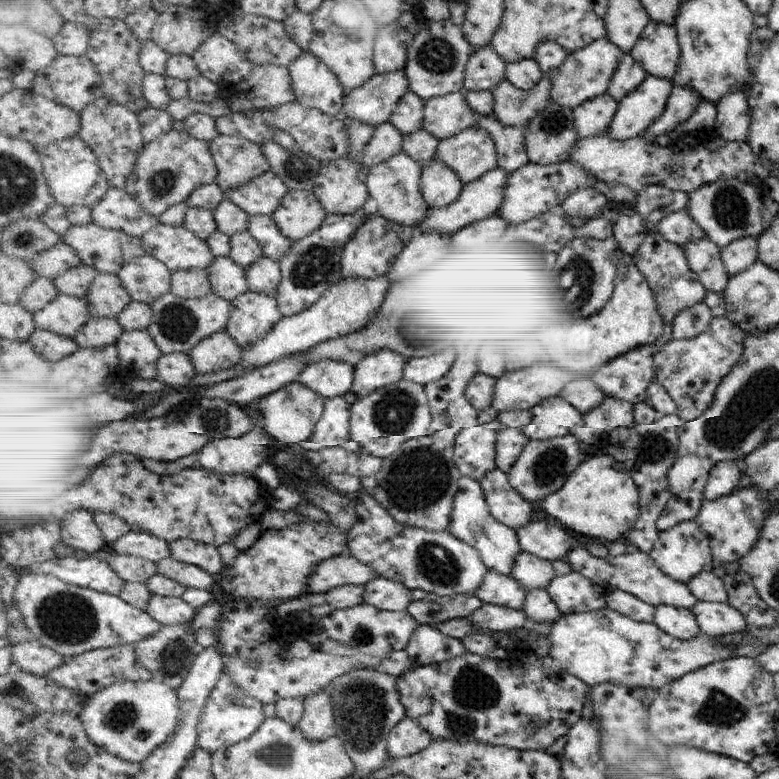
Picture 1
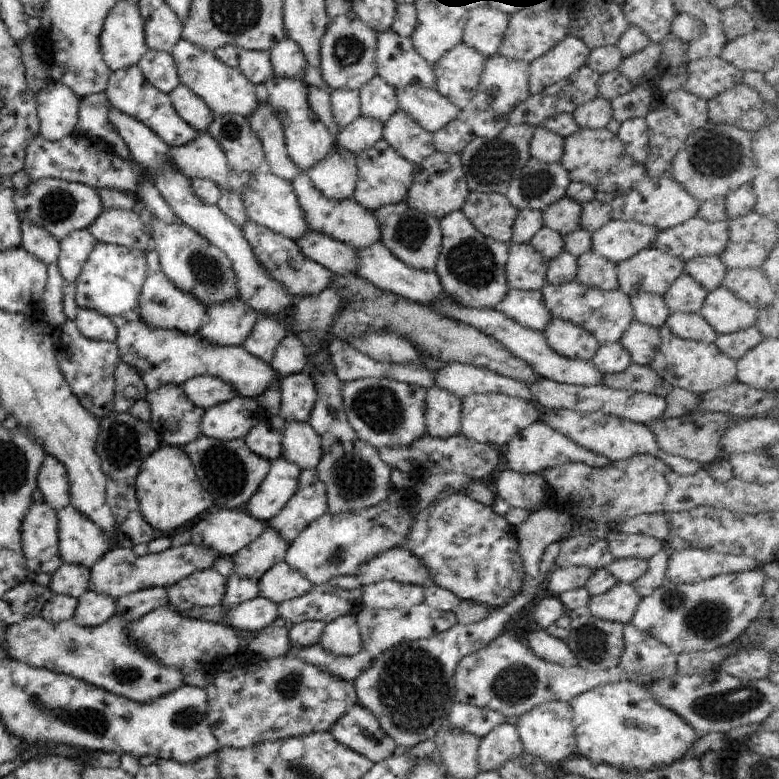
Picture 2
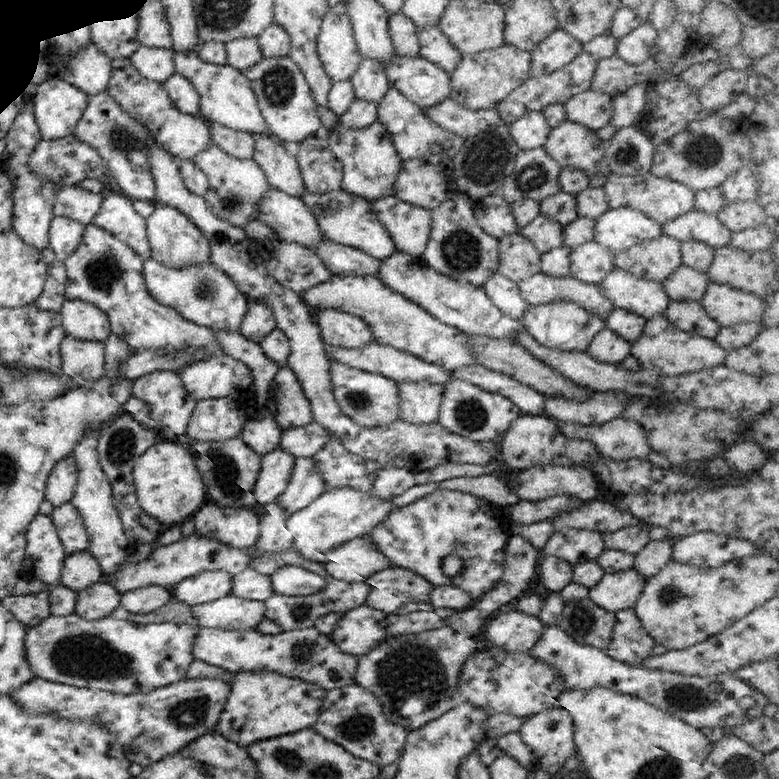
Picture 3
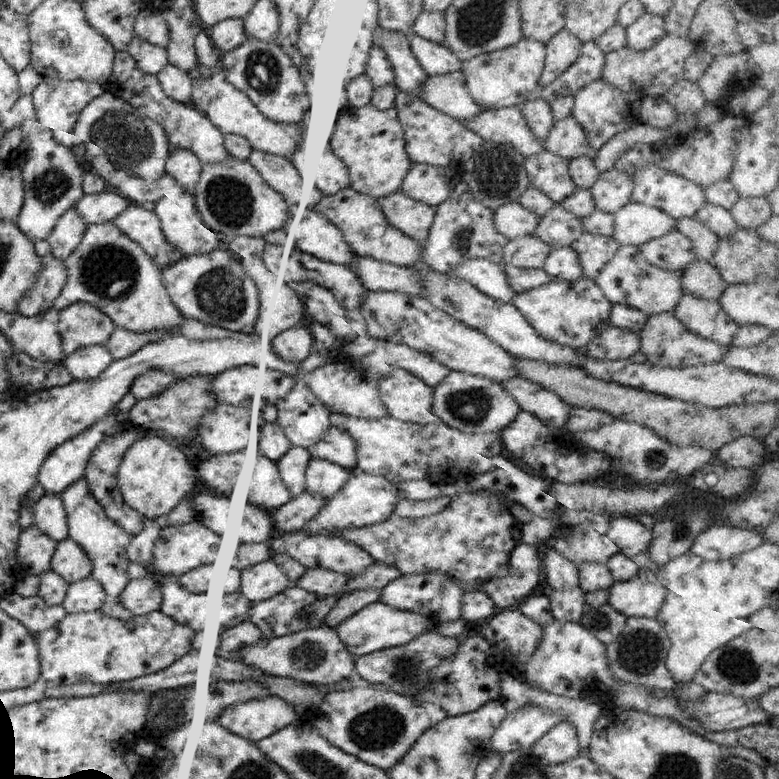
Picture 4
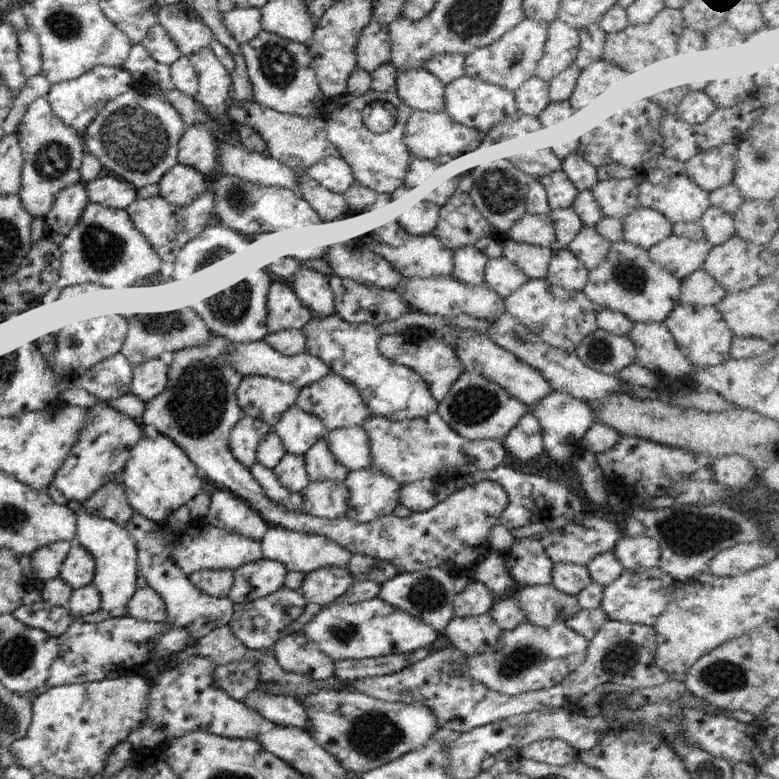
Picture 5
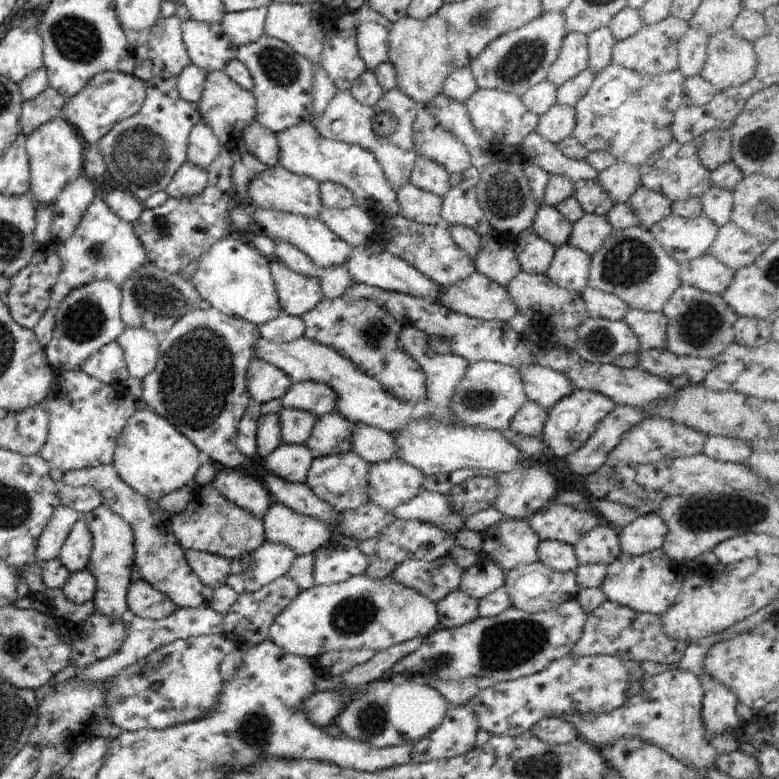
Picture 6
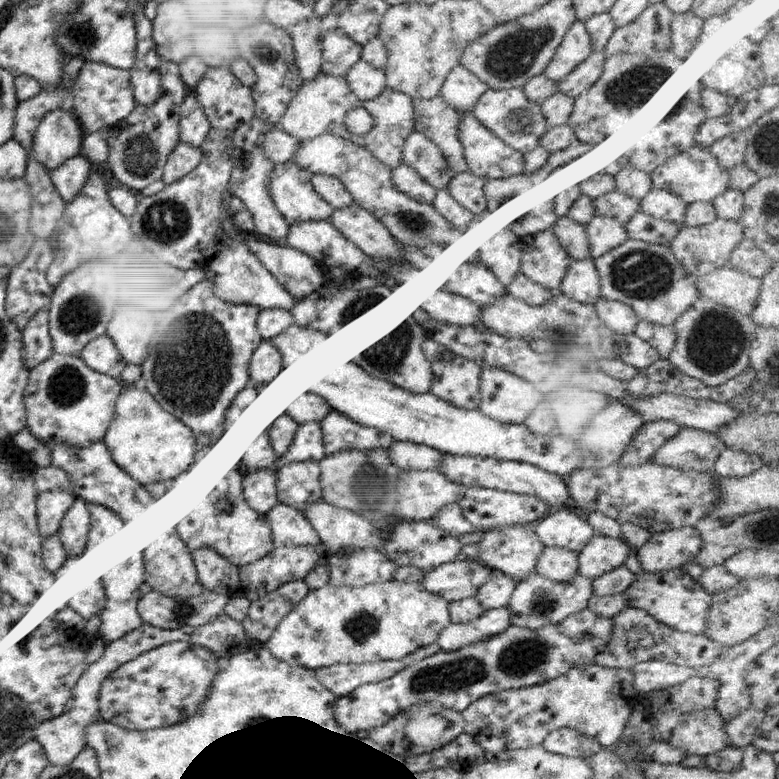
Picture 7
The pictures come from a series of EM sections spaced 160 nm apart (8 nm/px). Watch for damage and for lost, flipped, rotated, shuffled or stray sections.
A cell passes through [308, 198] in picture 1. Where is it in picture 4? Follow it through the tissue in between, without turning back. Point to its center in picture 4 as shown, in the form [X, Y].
[511, 221]

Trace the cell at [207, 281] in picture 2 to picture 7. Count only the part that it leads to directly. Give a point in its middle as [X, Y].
[179, 163]

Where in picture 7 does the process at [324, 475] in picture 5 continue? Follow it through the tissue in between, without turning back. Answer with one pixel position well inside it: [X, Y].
[339, 435]

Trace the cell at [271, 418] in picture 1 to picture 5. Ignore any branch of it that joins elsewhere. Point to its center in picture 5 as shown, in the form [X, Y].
[475, 408]

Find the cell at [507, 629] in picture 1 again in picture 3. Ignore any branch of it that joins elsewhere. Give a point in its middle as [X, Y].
[232, 613]

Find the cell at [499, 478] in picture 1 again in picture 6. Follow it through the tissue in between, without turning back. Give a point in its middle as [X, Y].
[290, 462]

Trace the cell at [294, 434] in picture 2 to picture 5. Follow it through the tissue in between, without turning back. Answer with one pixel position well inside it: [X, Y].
[349, 447]

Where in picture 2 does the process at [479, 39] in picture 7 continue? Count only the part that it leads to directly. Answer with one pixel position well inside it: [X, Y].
[503, 83]

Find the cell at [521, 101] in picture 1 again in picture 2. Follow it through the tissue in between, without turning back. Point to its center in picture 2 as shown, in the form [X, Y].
[268, 128]

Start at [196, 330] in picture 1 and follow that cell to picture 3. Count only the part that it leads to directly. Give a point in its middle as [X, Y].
[540, 290]

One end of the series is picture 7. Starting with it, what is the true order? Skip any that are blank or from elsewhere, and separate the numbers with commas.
7, 6, 5, 4, 3, 2, 1

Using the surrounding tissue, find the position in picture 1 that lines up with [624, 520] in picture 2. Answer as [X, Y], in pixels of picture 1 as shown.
[147, 520]

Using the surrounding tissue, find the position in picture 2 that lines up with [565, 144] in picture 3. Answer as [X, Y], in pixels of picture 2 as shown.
[570, 147]

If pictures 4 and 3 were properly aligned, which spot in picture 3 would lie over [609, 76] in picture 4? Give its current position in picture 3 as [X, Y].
[602, 76]

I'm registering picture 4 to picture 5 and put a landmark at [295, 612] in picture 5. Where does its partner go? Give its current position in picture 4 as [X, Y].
[305, 608]

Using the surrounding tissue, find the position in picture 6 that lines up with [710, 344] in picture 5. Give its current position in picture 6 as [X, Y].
[705, 330]

